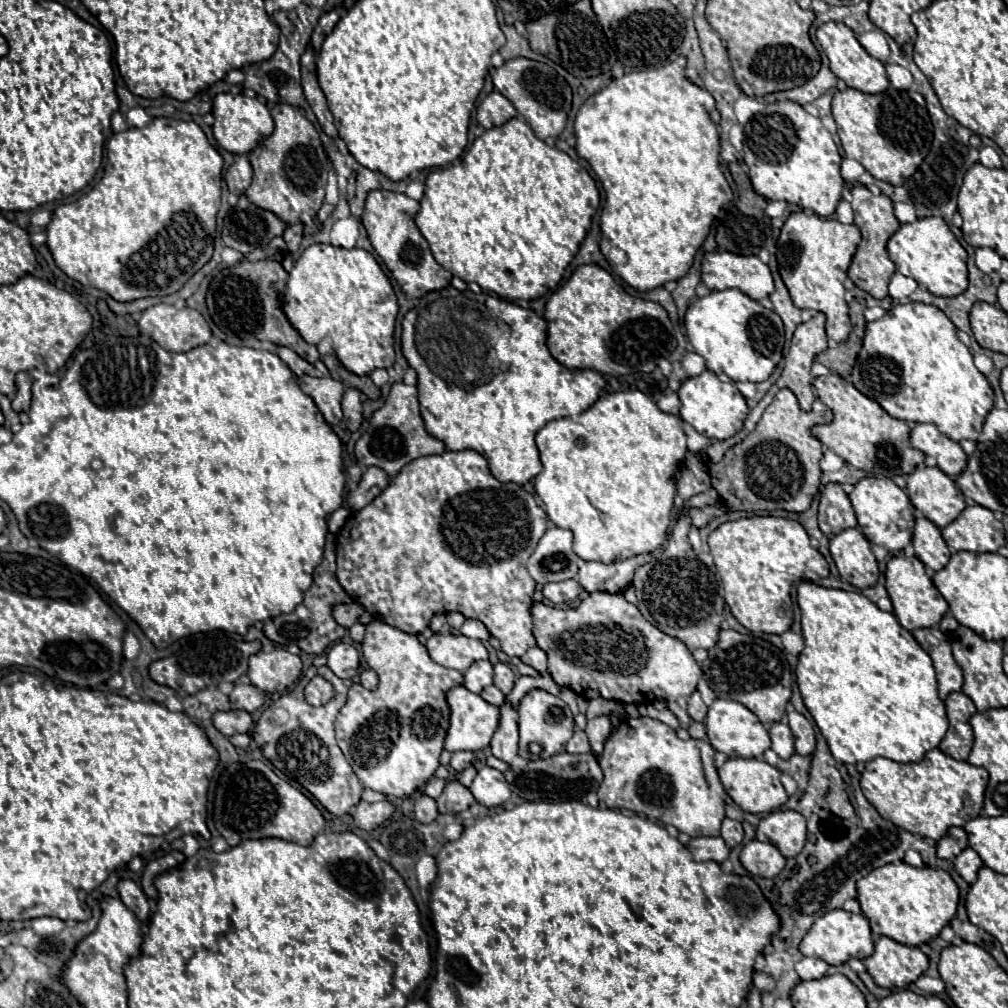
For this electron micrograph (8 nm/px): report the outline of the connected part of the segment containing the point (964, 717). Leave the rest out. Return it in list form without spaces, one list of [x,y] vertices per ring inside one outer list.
[[[953,692],[945,700],[949,730],[939,744],[939,750],[955,760],[967,760],[973,748],[973,730],[969,726],[969,718],[977,712],[971,698],[963,692]]]

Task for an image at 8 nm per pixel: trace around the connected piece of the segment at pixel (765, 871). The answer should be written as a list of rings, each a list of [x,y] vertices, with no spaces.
[[[759,840],[747,842],[741,850],[739,860],[745,870],[761,878],[775,878],[785,866],[785,858],[775,846],[759,842]]]

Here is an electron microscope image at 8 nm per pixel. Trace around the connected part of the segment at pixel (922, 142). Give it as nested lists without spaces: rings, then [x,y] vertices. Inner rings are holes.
[[[853,88],[835,92],[831,112],[837,124],[837,134],[847,158],[865,166],[865,170],[883,182],[901,186],[923,162],[931,148],[933,124],[925,108],[925,100],[917,94],[917,102],[909,92],[887,88],[881,94],[865,94]]]

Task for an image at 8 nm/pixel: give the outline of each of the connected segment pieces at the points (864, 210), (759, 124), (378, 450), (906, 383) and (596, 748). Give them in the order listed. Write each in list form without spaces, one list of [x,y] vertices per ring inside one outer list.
[[[855,186],[851,190],[853,194],[853,214],[855,214],[855,224],[859,226],[861,230],[861,244],[857,246],[857,252],[851,260],[851,266],[847,270],[847,276],[853,280],[853,284],[865,292],[869,292],[873,298],[885,298],[887,296],[887,286],[889,286],[889,280],[895,272],[895,264],[891,262],[891,258],[887,256],[887,240],[891,238],[891,234],[897,232],[899,228],[899,222],[893,214],[893,202],[891,198],[879,194],[871,194],[865,186]]]
[[[785,100],[781,104],[769,104],[743,130],[743,160],[749,168],[753,190],[759,196],[801,204],[819,216],[831,216],[835,212],[843,192],[843,178],[839,174],[841,156],[821,118],[811,116],[797,102]]]
[[[397,382],[391,386],[391,392],[385,400],[385,404],[375,410],[369,418],[367,430],[361,434],[361,438],[355,442],[355,458],[363,466],[377,466],[387,472],[389,478],[393,478],[401,466],[409,464],[415,458],[441,454],[445,452],[445,446],[441,440],[427,434],[423,418],[419,414],[419,400],[417,400],[417,388],[407,386],[403,382]]]
[[[923,302],[897,304],[883,318],[867,322],[863,348],[851,370],[851,384],[875,400],[889,416],[905,422],[935,424],[941,434],[955,442],[977,440],[985,414],[993,408],[993,390],[987,378],[975,368],[969,348],[957,340],[953,322],[937,306]]]
[[[597,716],[597,718],[587,720],[585,732],[587,732],[587,736],[589,736],[589,742],[591,742],[593,752],[595,752],[595,754],[603,752],[603,744],[605,744],[605,740],[607,740],[609,734],[611,734],[609,716]]]

